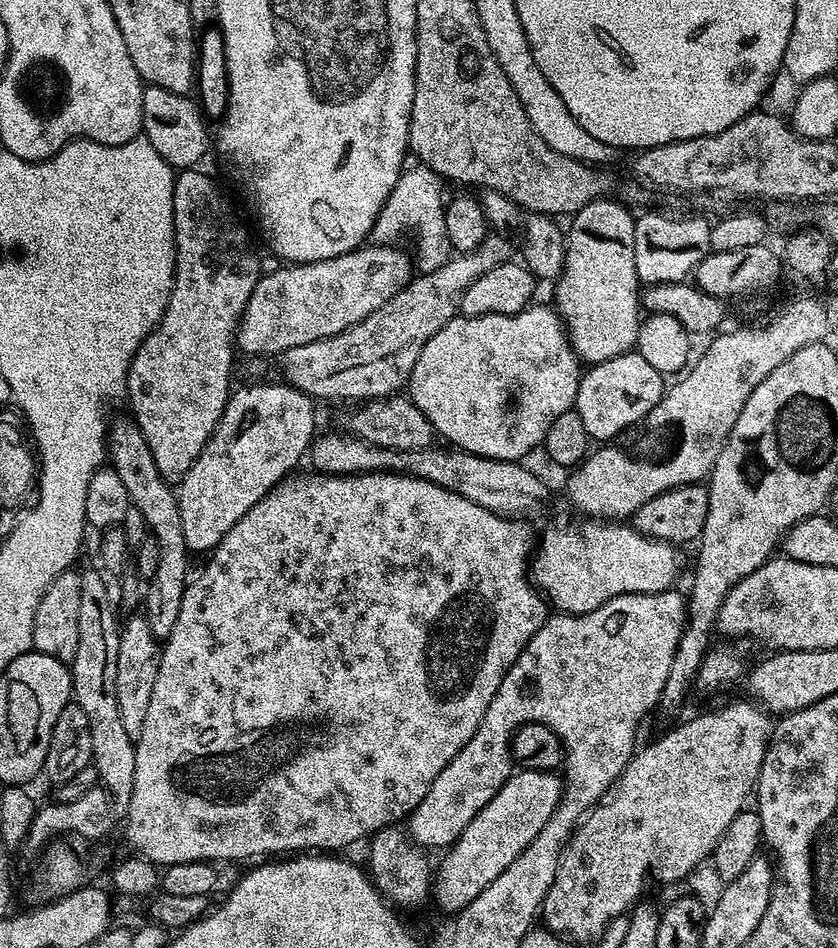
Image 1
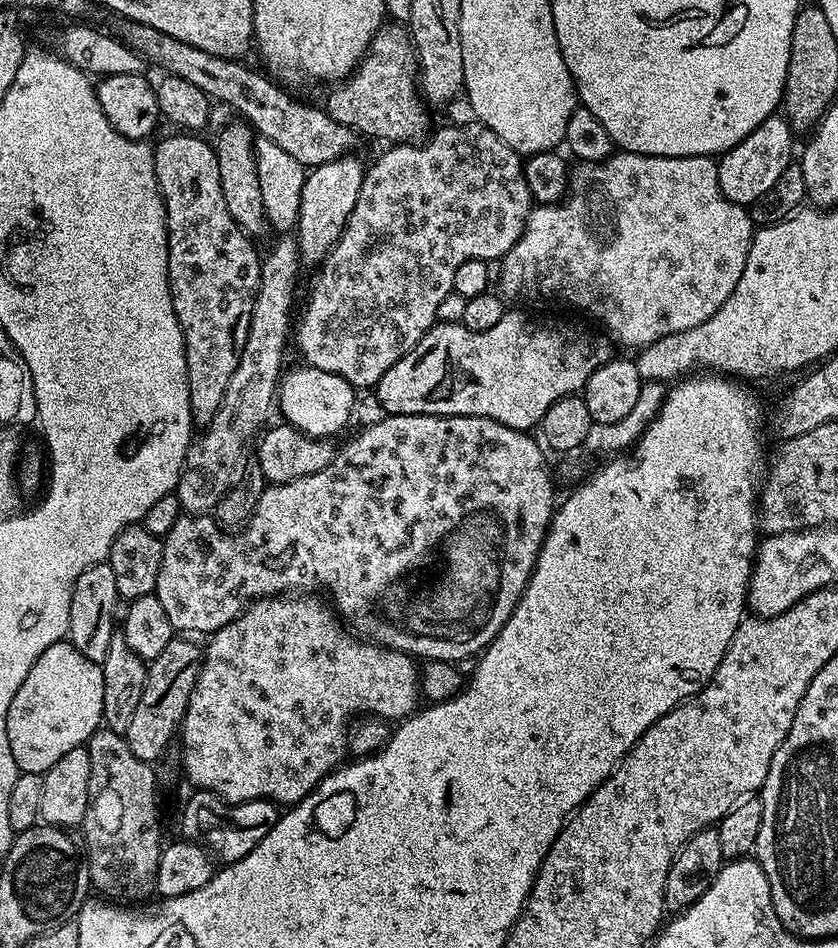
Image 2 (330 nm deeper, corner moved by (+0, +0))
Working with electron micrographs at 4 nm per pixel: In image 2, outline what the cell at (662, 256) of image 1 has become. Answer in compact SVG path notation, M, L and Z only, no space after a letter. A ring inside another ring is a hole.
M773 114L767 116L752 133L742 142L738 142L729 152L719 157L720 166L720 189L724 197L735 204L751 206L793 163L792 139L794 133L792 125L788 123L783 115Z

